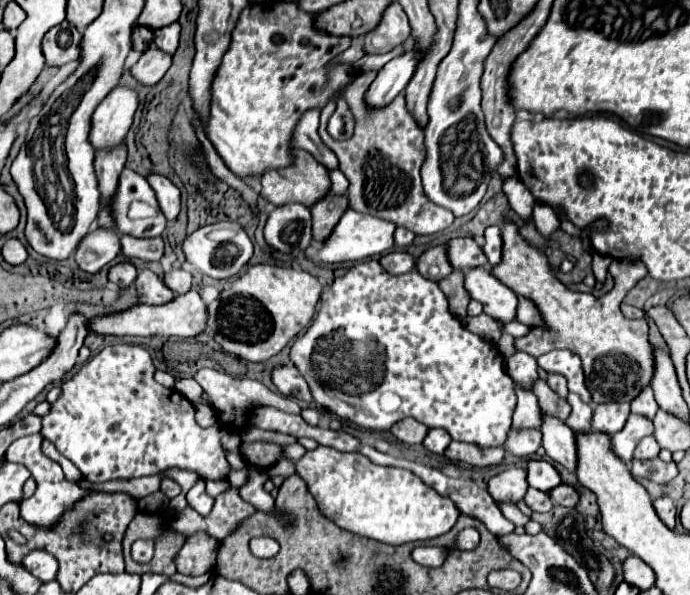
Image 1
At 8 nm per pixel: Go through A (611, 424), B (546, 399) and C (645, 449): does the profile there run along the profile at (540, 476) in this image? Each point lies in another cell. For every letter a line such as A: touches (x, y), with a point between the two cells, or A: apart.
A: apart
B: apart
C: apart

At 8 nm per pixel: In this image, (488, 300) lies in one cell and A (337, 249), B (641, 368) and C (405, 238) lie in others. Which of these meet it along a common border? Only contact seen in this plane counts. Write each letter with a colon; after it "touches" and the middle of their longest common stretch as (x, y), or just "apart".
A: apart
B: touches (502, 282)
C: apart

